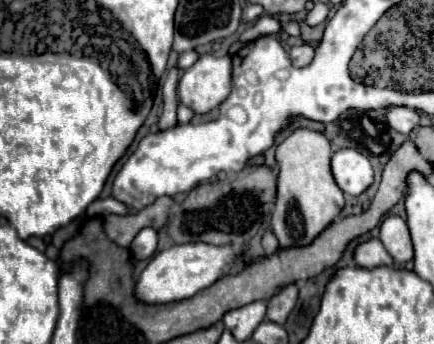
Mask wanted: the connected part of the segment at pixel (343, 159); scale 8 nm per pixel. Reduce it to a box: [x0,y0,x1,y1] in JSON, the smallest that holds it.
[331,148,373,196]

